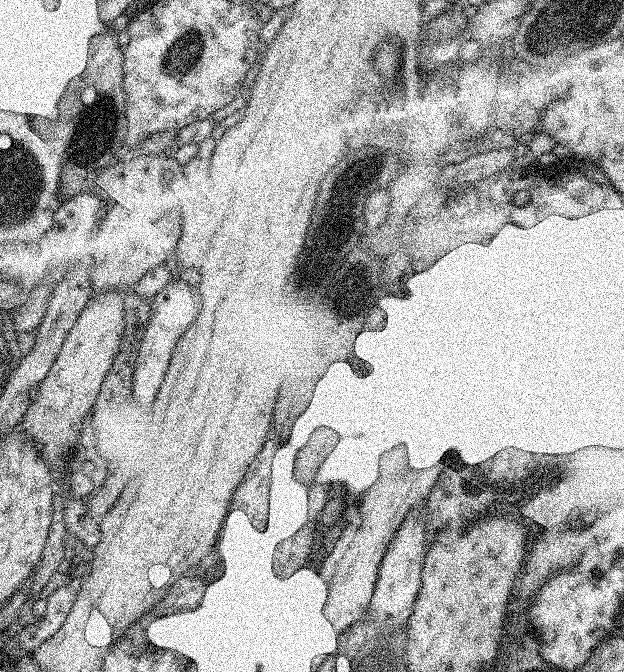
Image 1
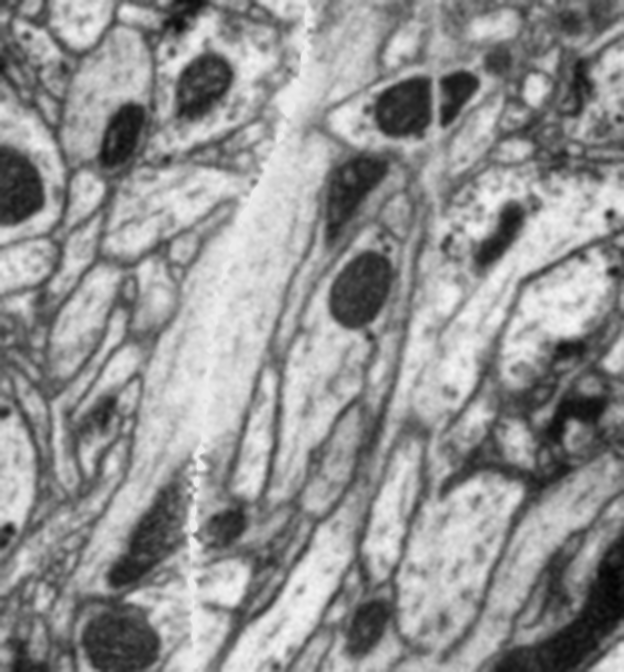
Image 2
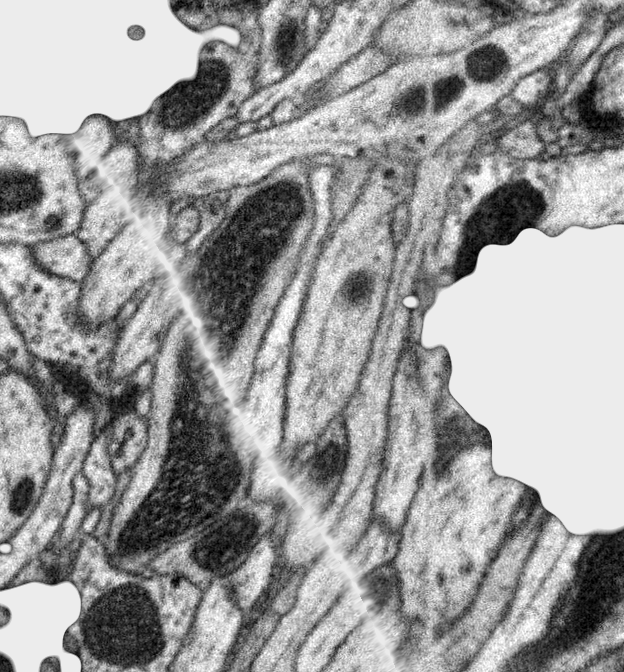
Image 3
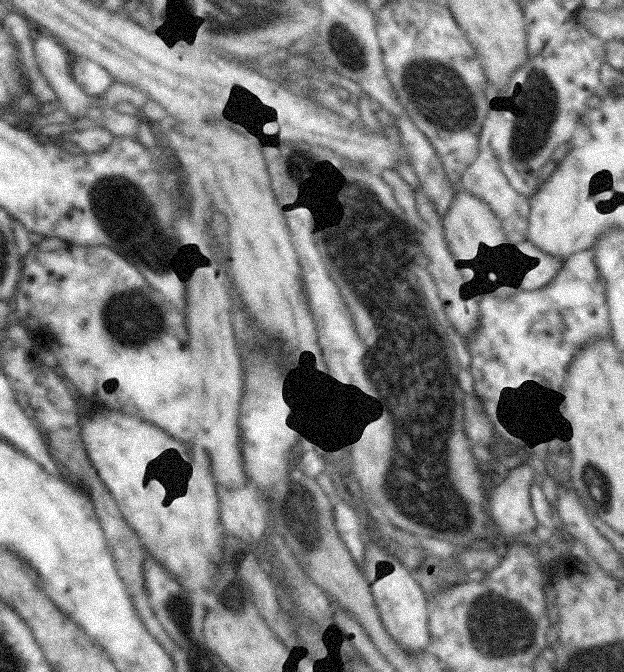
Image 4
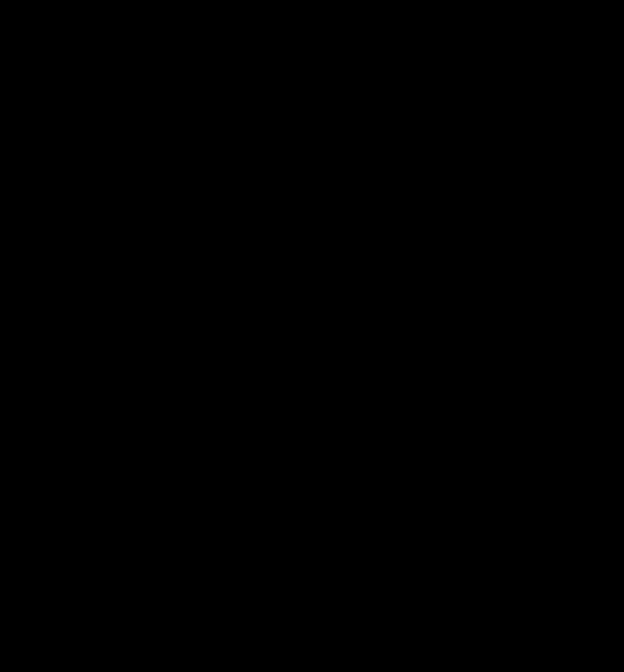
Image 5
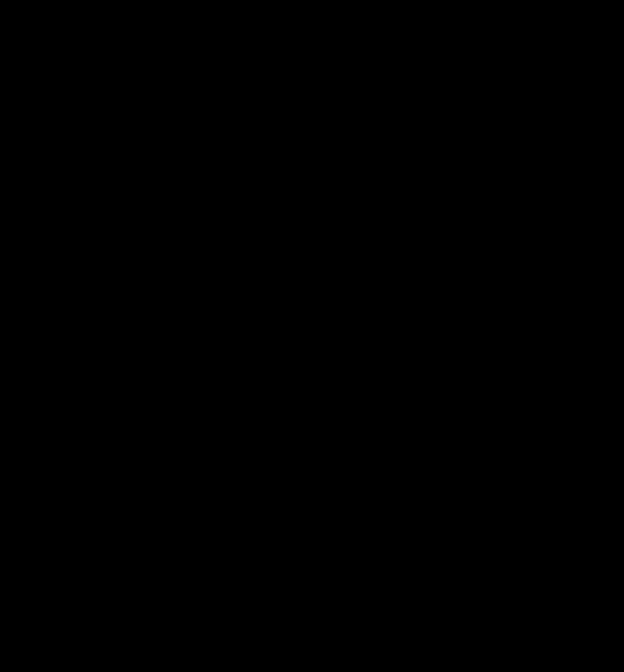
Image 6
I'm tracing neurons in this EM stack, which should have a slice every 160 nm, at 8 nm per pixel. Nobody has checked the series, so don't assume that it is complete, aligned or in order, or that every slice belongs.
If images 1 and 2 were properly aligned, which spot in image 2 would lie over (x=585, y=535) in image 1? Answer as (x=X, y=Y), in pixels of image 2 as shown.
(x=592, y=536)

